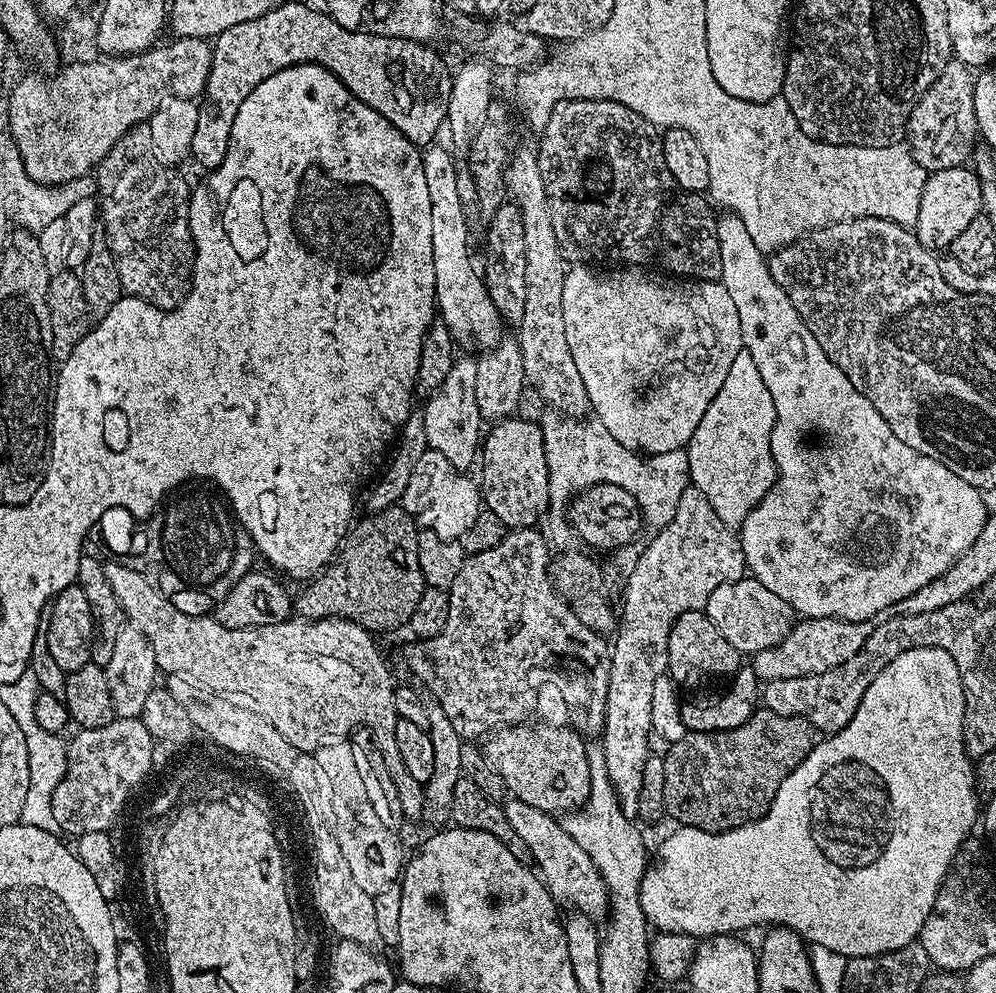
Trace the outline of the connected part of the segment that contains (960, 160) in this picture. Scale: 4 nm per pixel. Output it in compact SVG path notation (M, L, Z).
M953 58L912 107L906 129L906 147L925 173L963 168L973 159L978 144L974 114L975 85L973 69Z

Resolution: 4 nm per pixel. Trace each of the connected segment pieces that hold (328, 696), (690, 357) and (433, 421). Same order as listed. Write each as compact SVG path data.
M119 562L105 563L106 578L110 582L111 588L114 590L114 598L118 598L118 602L124 611L125 621L131 627L142 630L142 634L146 634L146 638L150 642L150 650L154 650L154 658L156 659L157 669L161 673L177 672L183 676L188 676L196 681L204 688L208 688L211 692L219 692L229 698L243 697L245 701L251 702L257 709L262 710L262 716L267 723L274 726L274 730L278 730L278 734L282 734L282 738L288 737L288 712L316 712L316 720L320 720L320 724L324 724L324 728L328 728L328 724L332 724L332 728L340 728L340 720L368 720L368 730L376 732L376 747L382 754L382 762L386 762L386 770L390 774L390 778L394 782L394 790L398 794L398 802L402 806L404 816L425 815L424 806L424 785L419 784L414 777L410 775L410 770L406 770L405 764L402 762L402 754L398 754L398 742L394 739L394 726L397 722L396 707L394 706L394 694L396 688L392 684L392 672L388 669L388 664L384 661L384 656L380 653L380 648L375 644L373 633L367 632L362 626L358 626L349 620L306 620L303 618L289 618L283 620L280 624L271 624L270 626L258 626L257 628L227 628L222 626L211 615L208 616L191 616L188 612L183 612L179 608L179 603L173 602L169 597L163 596L152 583L142 574L138 574L138 570L130 570L130 566L122 566Z
M573 263L565 271L564 281L562 282L562 318L566 322L566 343L570 346L570 358L574 358L574 363L578 365L578 374L582 374L582 386L586 386L591 411L594 413L595 419L599 420L602 426L606 426L606 430L610 430L610 434L614 434L614 438L618 438L618 442L622 446L626 446L629 452L639 452L653 456L654 454L666 454L670 450L678 450L679 448L687 449L694 430L698 430L698 422L702 422L702 414L706 414L706 409L710 407L710 402L714 402L714 394L718 394L718 390L721 389L722 383L726 380L730 365L734 363L734 359L738 358L738 354L744 348L741 338L741 323L738 319L738 310L735 309L734 300L724 284L719 281L677 278L671 274L661 274L659 271L649 270L647 267L610 266L605 269L607 270L606 272L599 272L599 270L601 270L599 267L593 266L591 263Z
M461 355L450 366L446 382L437 392L427 397L428 405L422 409L426 442L429 449L438 451L455 469L468 470L472 463L477 463L478 453L482 448L482 421L478 410L478 397L474 395L476 360Z

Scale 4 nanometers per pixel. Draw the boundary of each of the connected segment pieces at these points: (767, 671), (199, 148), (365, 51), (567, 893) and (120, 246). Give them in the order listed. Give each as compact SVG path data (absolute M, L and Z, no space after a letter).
M810 616L793 623L782 642L755 653L751 657L750 666L761 682L826 674L826 670L834 670L834 666L842 666L842 662L854 658L854 654L862 650L872 629L873 625L867 620L835 620Z
M230 26L222 35L215 37L212 44L212 65L208 75L208 87L202 96L198 126L194 129L191 159L197 160L204 170L217 168L226 158L226 150L230 146L230 130L234 126L234 118L238 114L238 106L246 102L246 98L270 74L283 68L300 64L300 36L296 36L296 28L280 28L272 36L258 40L248 38L238 30L238 26Z
M318 18L314 26L308 26L308 56L312 56L312 64L320 64L326 70L334 73L350 91L356 95L366 106L378 110L382 118L386 118L410 142L418 146L427 146L437 139L436 131L446 124L448 103L452 90L453 73L448 72L444 60L427 43L393 36L375 36L369 32L351 32L338 22L330 21L328 30L318 28Z
M515 798L505 799L502 807L506 814L506 822L510 822L510 826L514 826L518 838L522 838L522 842L526 842L526 846L530 846L530 854L535 867L538 869L544 885L548 887L548 892L553 900L557 902L569 900L575 911L584 912L593 918L603 917L610 907L606 882L602 878L598 866L594 866L594 862L590 862L590 854L586 854L586 850L582 850L582 846L578 846L578 842L574 842L574 838L570 838L570 834L566 834L563 823L553 813L543 812L538 810L538 806L530 806Z
M159 159L132 160L112 184L104 204L102 200L102 227L112 256L118 266L120 287L129 296L137 296L159 308L177 308L188 295L192 283L192 259L196 247L190 230L190 198L192 188L179 176L175 167L161 164Z

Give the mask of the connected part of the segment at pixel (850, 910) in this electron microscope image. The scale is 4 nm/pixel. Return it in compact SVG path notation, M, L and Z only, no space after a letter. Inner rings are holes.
M911 648L902 654L898 654L898 658L894 658L876 677L870 682L870 686L866 690L866 694L862 694L862 702L858 706L858 710L854 714L854 718L850 718L850 722L841 732L833 732L827 738L821 739L820 745L805 758L802 763L796 767L791 774L784 779L782 786L778 790L778 794L774 798L774 802L770 806L770 810L761 820L751 820L748 824L743 824L737 828L731 828L725 832L707 832L706 830L698 830L697 828L686 828L679 826L674 830L674 834L666 842L662 842L662 846L658 847L654 855L649 859L648 868L644 872L642 878L642 886L640 887L640 901L642 902L642 914L648 919L649 925L657 933L673 932L674 934L686 934L693 938L707 938L710 936L727 936L729 934L744 934L747 928L752 928L755 924L766 924L765 926L781 926L786 929L792 929L800 936L801 940L809 945L817 944L818 946L826 946L826 950L834 950L834 954L851 958L854 956L877 956L883 952L889 952L892 949L898 949L907 944L913 943L919 937L922 926L926 922L926 918L930 914L930 910L934 906L934 898L940 889L940 883L944 880L949 868L952 867L957 859L960 847L964 844L964 839L968 836L968 831L978 824L978 804L976 808L976 799L978 793L976 791L976 775L973 772L974 760L968 755L968 751L964 749L964 691L962 690L962 678L958 674L958 666L954 662L954 658L950 658L950 654L946 654L946 650L941 648Z

